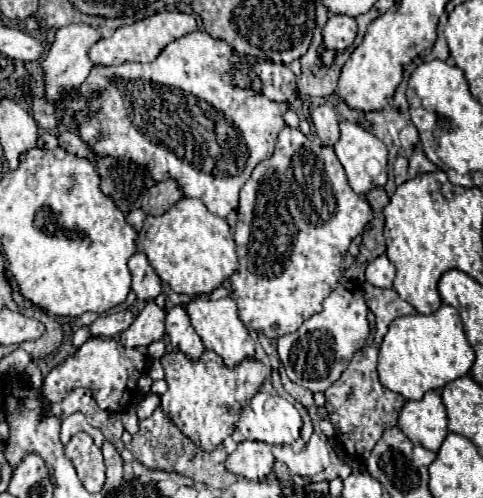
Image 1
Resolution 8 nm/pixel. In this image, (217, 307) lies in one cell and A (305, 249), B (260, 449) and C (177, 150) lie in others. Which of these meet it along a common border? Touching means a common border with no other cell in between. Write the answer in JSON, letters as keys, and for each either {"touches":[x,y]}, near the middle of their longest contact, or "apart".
{"A":{"touches":[239,315]},"B":"apart","C":"apart"}

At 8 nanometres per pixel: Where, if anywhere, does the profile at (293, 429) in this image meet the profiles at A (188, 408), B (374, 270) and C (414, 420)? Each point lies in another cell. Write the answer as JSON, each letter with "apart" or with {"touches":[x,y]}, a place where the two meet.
{"A":{"touches":[249,399]},"B":"apart","C":"apart"}

